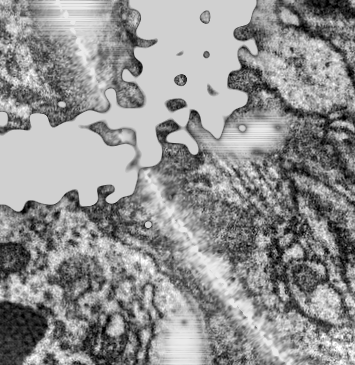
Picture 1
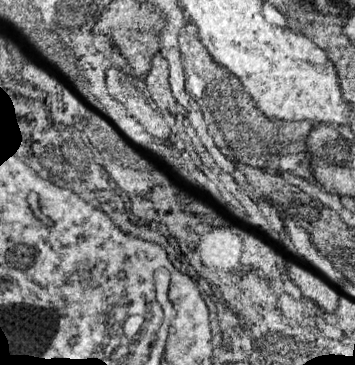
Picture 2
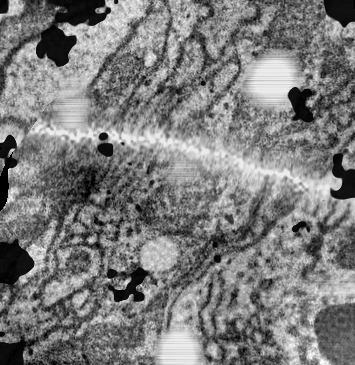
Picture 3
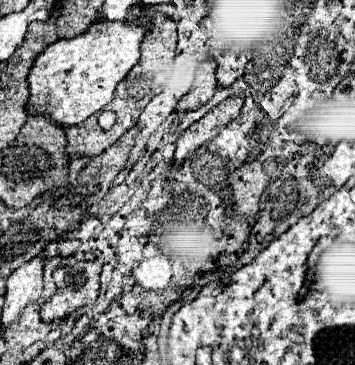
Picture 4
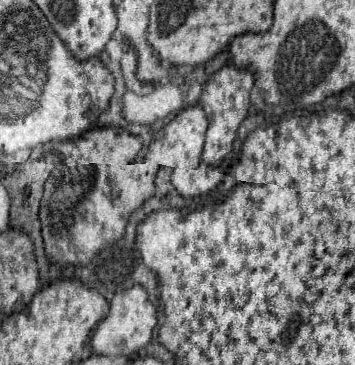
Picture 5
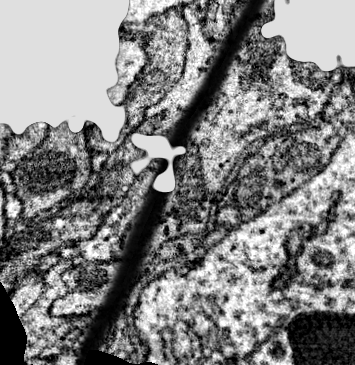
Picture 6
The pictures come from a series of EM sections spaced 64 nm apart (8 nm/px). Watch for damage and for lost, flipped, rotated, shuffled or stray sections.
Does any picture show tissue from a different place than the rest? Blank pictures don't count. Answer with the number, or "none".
5

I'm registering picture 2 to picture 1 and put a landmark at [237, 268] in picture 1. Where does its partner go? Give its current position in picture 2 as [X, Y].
[246, 247]

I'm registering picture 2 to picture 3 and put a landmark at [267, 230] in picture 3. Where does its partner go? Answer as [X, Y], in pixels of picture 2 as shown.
[112, 225]

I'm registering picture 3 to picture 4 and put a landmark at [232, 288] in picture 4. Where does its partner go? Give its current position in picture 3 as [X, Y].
[236, 270]

